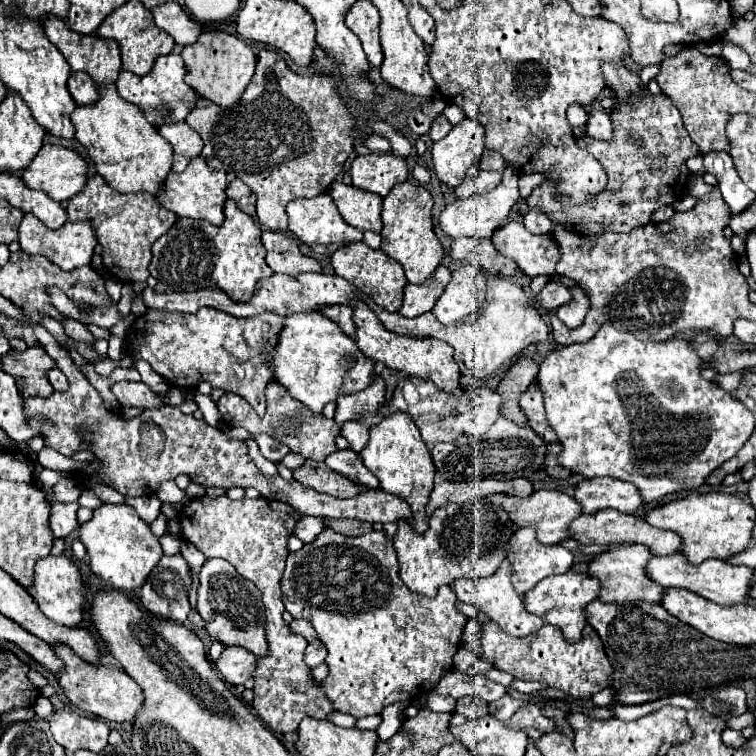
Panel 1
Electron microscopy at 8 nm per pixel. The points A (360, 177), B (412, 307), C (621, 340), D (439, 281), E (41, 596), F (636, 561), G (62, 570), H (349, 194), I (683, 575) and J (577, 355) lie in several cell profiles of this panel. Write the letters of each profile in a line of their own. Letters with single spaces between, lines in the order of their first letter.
A
B D
C J
E G
F
H
I

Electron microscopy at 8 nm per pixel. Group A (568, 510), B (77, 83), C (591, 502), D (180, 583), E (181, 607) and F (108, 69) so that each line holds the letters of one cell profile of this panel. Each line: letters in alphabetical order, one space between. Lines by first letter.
A
B
C
D E
F

